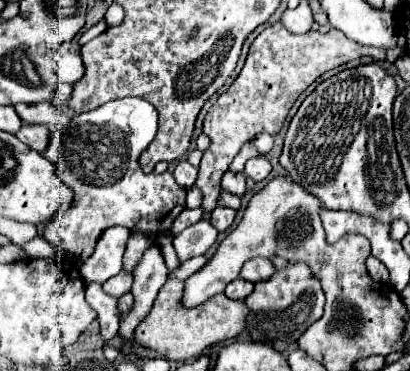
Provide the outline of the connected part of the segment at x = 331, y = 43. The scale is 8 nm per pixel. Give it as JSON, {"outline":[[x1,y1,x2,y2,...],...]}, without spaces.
{"outline":[[275,22,271,26,267,26,251,44,249,48,249,54,247,54,247,60,245,60,245,66,243,70,239,72,239,76,235,78,235,82,227,88,227,92,223,92,217,102,209,108,209,112,205,114,205,122,203,122,203,134,207,134,211,138,211,146,203,152,203,160,201,160,201,166,199,166,199,176,197,176,197,182,195,186,201,190,203,194,203,218,207,218,211,214,211,210,217,206,217,198,221,194,221,176,227,172,227,166,231,164,231,160,235,158,235,154,239,152,239,148,245,144,245,142,251,142,257,134,271,134,275,136,291,106,295,104,295,100,299,98,299,94,309,86,313,84,321,74,325,74,327,70,333,70,349,60,355,60,359,56,371,56,373,60,383,60,385,52,383,50,377,50,377,48,365,48,353,40,349,40,341,30,335,30,331,28,327,34,319,34,317,30,309,30,305,32,303,36,295,36,291,34,281,22]]}

